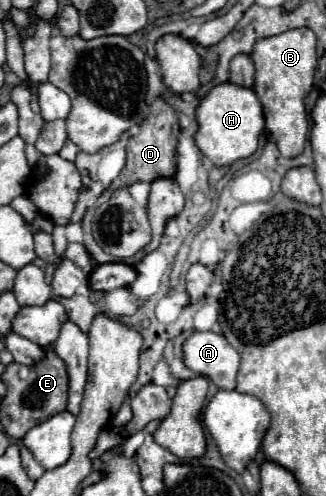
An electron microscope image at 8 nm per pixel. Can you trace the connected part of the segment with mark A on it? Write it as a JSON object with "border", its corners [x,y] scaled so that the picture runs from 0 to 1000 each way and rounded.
{"border":[[[595,667],[564,688],[564,736],[650,764],[675,784],[724,780],[724,752],[736,736],[730,708],[687,675],[656,667]]]}

